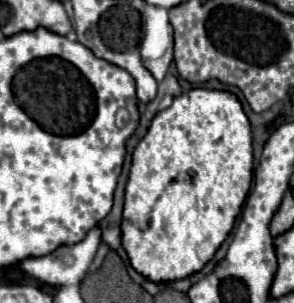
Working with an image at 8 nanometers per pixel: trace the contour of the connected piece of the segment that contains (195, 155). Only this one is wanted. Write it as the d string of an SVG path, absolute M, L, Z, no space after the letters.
M189 89L181 95L177 95L171 103L171 107L163 109L151 123L147 135L139 141L139 145L133 151L133 165L125 189L125 209L123 209L123 221L121 221L121 231L123 231L123 247L131 259L131 265L145 275L151 281L173 281L173 279L183 279L195 271L199 271L219 249L219 245L225 241L229 231L233 229L233 223L247 199L247 193L251 189L253 181L253 135L251 135L251 123L243 111L241 101L237 99L235 93L229 91L215 91L215 89Z

